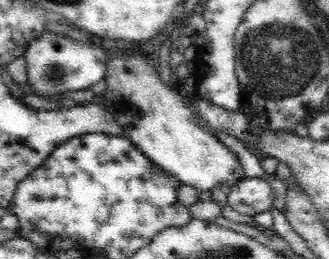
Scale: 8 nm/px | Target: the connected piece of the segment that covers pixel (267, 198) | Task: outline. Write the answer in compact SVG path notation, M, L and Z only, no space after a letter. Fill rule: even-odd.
M244 177L231 186L227 204L242 215L256 215L272 205L272 192L268 182L258 177Z

